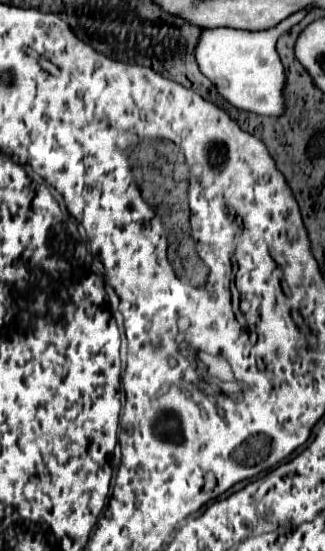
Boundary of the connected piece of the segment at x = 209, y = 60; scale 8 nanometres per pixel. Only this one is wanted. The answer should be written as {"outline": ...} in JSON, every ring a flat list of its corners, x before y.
{"outline":[[289,18,279,26,263,32,233,30,233,28,205,28,197,44,197,64,201,72,217,86,219,94,225,100,229,100,233,106,263,116,265,114,279,116,285,110,285,102,283,102,285,70,275,50,275,42,281,36,281,32,289,30,293,24,297,22]]}

